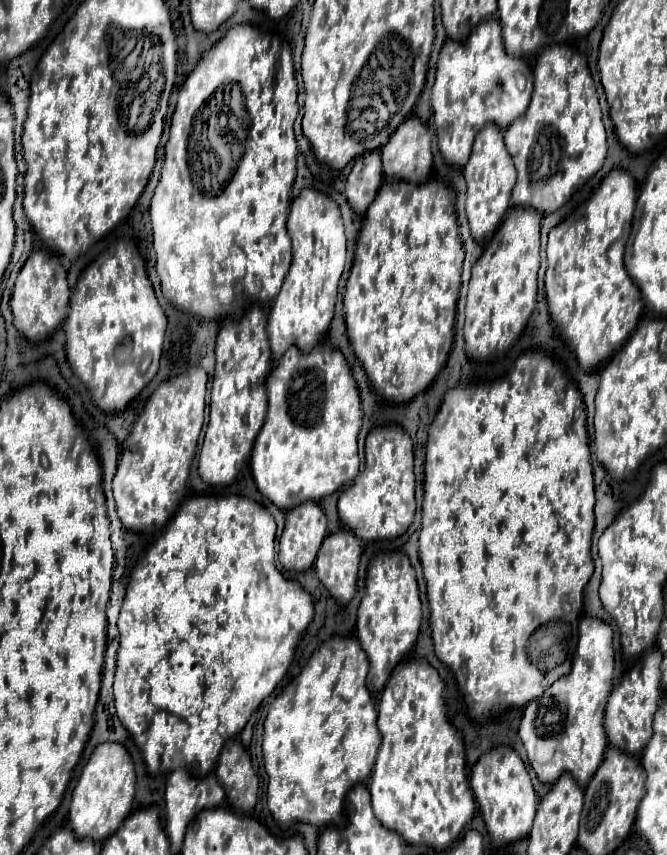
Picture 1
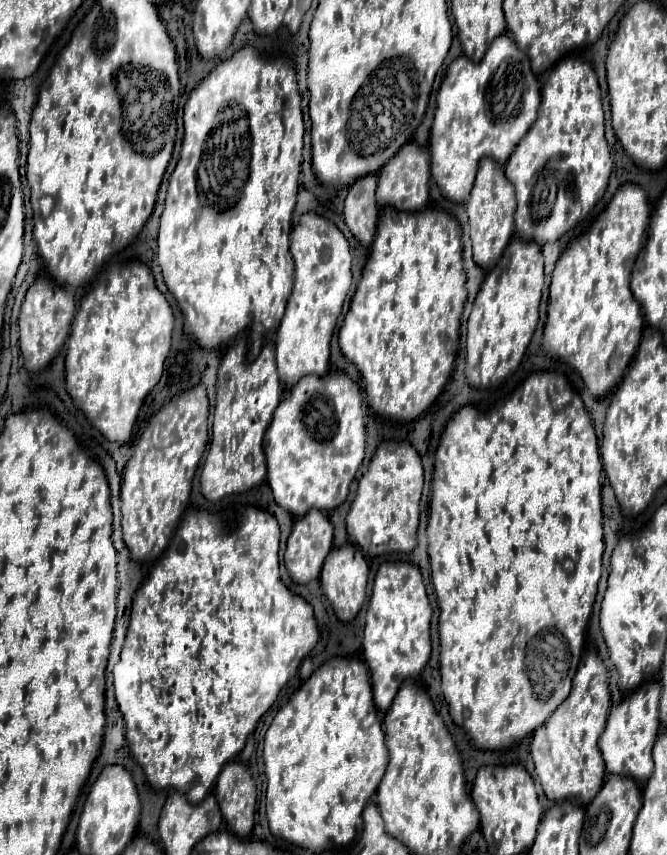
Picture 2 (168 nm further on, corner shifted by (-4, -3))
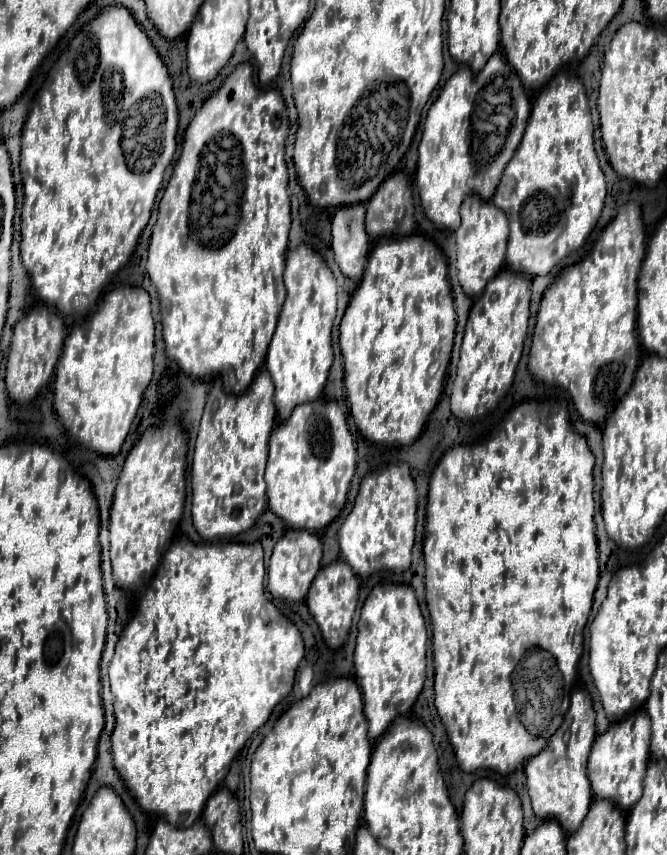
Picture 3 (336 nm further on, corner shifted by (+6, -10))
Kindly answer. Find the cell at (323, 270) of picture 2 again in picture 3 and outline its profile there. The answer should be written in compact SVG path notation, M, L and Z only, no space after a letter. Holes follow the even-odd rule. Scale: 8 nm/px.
M300 244L286 256L284 270L286 300L278 318L276 332L268 346L266 368L274 382L274 402L284 420L292 408L322 396L328 370L332 366L332 324L336 316L336 278L328 262L308 244Z

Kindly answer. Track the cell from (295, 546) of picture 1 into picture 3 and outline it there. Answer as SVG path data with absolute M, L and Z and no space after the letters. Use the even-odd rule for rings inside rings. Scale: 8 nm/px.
M288 530L274 546L270 566L268 566L268 590L274 598L280 600L302 600L308 594L308 588L314 576L320 570L322 542L316 534L308 530Z

